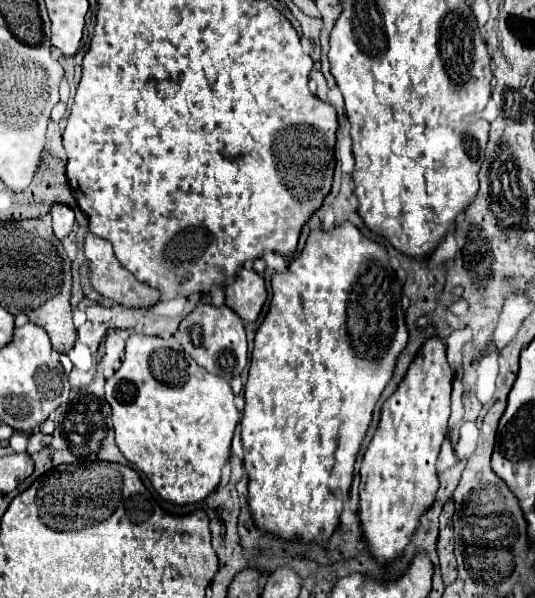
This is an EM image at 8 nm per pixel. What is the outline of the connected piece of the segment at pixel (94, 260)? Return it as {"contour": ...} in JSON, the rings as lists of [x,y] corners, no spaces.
{"contour":[[[87,232],[85,240],[83,240],[83,252],[85,252],[85,258],[89,262],[89,282],[91,282],[93,290],[99,292],[101,296],[111,298],[117,304],[127,306],[127,308],[151,308],[151,306],[155,306],[159,302],[161,292],[157,288],[151,288],[149,284],[139,282],[137,278],[133,278],[133,274],[129,274],[119,264],[119,260],[115,258],[113,246],[111,246],[109,240],[103,240],[103,238],[95,236],[93,232]]]}

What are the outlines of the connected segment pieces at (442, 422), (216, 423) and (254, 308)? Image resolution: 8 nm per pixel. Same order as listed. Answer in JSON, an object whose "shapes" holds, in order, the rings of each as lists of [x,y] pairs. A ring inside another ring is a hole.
{"shapes":[[[[439,336],[429,338],[413,358],[405,378],[381,408],[379,428],[361,464],[361,524],[369,550],[377,560],[389,562],[407,546],[419,516],[435,500],[439,488],[435,462],[447,436],[451,414],[453,370],[447,362],[447,348]]],[[[133,334],[127,340],[121,368],[105,382],[105,398],[113,410],[115,442],[119,450],[149,478],[163,500],[171,504],[193,504],[205,500],[217,488],[239,422],[233,390],[225,378],[209,374],[173,338],[165,340],[159,336]]],[[[241,268],[235,282],[225,286],[225,304],[237,312],[245,322],[257,320],[263,304],[267,300],[267,290],[263,276],[251,268]]]]}

